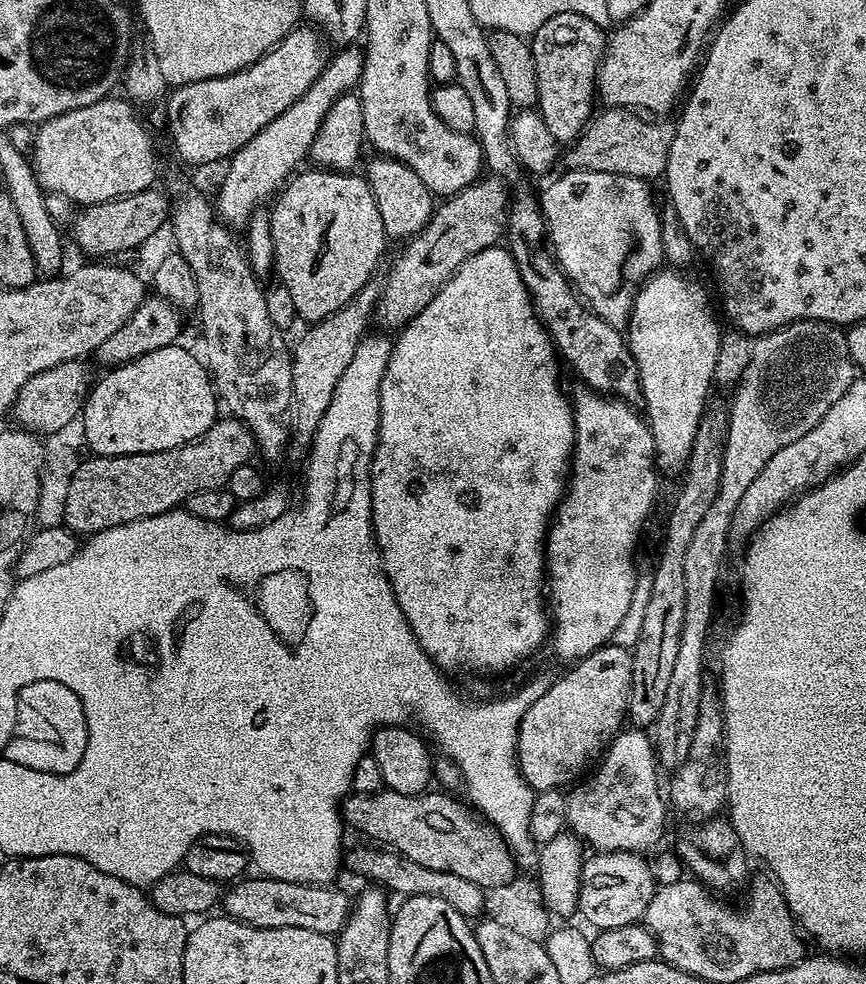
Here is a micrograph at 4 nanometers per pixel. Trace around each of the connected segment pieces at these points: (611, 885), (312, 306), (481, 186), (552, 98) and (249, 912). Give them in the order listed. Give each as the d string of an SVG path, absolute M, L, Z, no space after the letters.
M596 852L589 855L580 869L580 906L579 915L584 915L585 925L593 924L593 929L617 928L627 924L643 921L644 911L650 906L650 898L654 898L657 883L652 873L651 863L638 852Z
M319 166L313 169L313 172L297 171L270 208L274 272L280 275L288 291L293 310L308 320L304 322L324 320L342 310L342 306L346 306L346 302L350 302L350 298L377 275L376 267L384 256L386 243L382 214L378 214L378 202L374 202L367 179L363 175L354 176L351 171L333 171Z
M481 178L475 184L466 186L461 192L456 192L453 196L447 197L443 202L435 205L432 217L428 220L428 225L424 231L417 236L411 237L403 245L404 250L400 257L392 264L392 269L388 272L388 277L383 277L380 290L380 300L376 303L374 313L375 323L381 324L384 328L399 330L408 324L412 319L426 307L442 290L442 286L453 276L474 254L478 254L487 248L495 248L501 243L502 237L506 232L508 222L508 210L510 207L510 195L503 179L500 178Z
M563 12L542 22L542 26L538 26L538 30L530 38L534 54L534 70L538 74L538 98L535 107L540 113L542 122L546 122L546 130L554 134L557 144L561 146L571 145L580 137L597 107L595 106L598 104L596 77L600 74L600 64L604 60L606 47L606 32L604 31L601 25L590 22L590 18L582 14Z
M253 875L253 880L240 878L227 885L222 896L222 912L234 920L241 920L255 928L297 928L298 930L314 930L314 934L326 934L335 937L344 929L350 911L350 896L332 884L303 884L302 882L286 882L275 880L269 876Z

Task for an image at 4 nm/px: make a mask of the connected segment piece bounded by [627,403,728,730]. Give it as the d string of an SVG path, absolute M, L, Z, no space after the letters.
M714 404L705 411L694 434L692 453L682 473L684 485L681 486L672 506L672 513L668 516L664 550L656 564L652 585L648 588L648 601L645 602L644 613L640 616L640 629L636 632L636 648L631 649L633 678L627 719L641 730L655 725L662 710L662 702L666 702L666 689L670 683L670 674L674 671L674 661L678 659L678 644L682 638L686 610L686 546L690 546L690 538L694 538L694 530L698 530L702 514L708 513L710 506L714 506L714 498L718 498L724 441L728 434L728 408Z

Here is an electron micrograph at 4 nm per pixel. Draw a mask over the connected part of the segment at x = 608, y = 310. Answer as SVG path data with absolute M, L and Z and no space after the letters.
M568 170L563 174L565 176L558 177L553 184L546 185L544 193L538 196L544 215L547 243L557 264L564 269L564 275L572 281L572 287L592 312L598 314L598 318L610 322L610 326L627 329L636 301L636 291L665 263L661 209L658 204L656 208L656 200L648 189L651 188L649 181L609 172Z

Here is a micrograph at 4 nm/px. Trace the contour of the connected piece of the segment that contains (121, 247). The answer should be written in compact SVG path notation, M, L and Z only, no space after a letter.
M153 186L110 202L90 204L79 209L72 224L72 236L88 258L112 258L115 252L128 252L144 244L170 220L170 200Z

